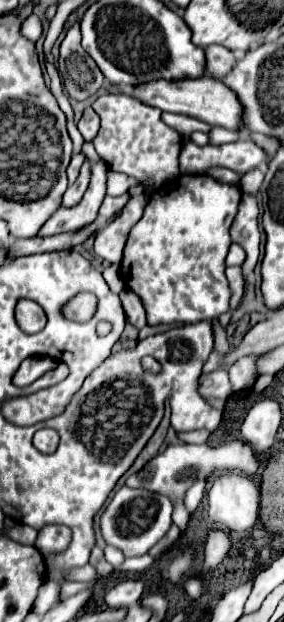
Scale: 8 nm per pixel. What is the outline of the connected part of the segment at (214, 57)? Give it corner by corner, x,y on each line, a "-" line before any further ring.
211,44
205,48
205,56
207,56
207,74
221,78
225,76
233,64
235,64
235,54
233,50
221,46
221,44

